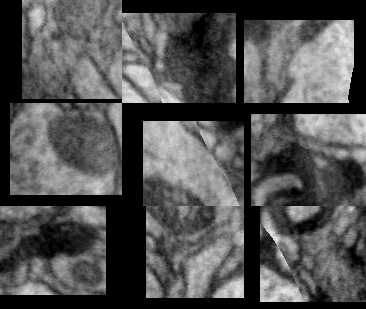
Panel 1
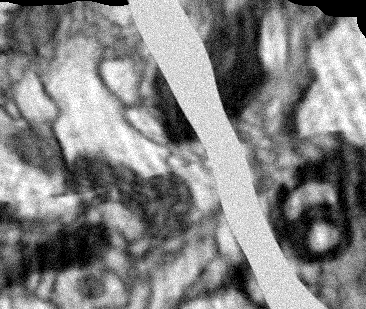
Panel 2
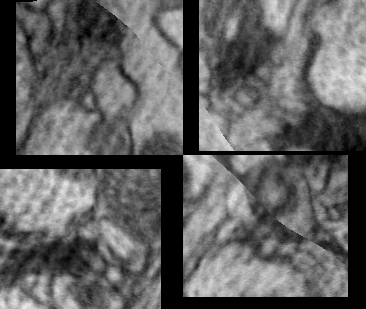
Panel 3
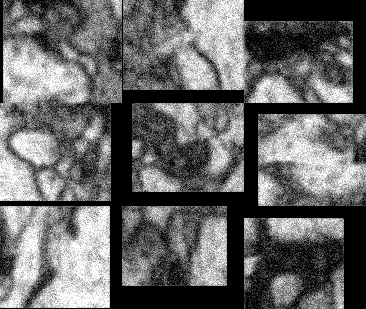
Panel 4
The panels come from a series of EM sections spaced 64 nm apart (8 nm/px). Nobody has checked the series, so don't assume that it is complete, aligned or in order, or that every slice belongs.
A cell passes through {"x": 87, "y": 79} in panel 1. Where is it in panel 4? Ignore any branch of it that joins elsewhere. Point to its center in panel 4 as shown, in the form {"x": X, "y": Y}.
{"x": 200, "y": 82}

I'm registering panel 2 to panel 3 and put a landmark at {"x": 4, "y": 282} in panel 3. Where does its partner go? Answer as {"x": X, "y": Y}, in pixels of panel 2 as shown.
{"x": 8, "y": 279}

